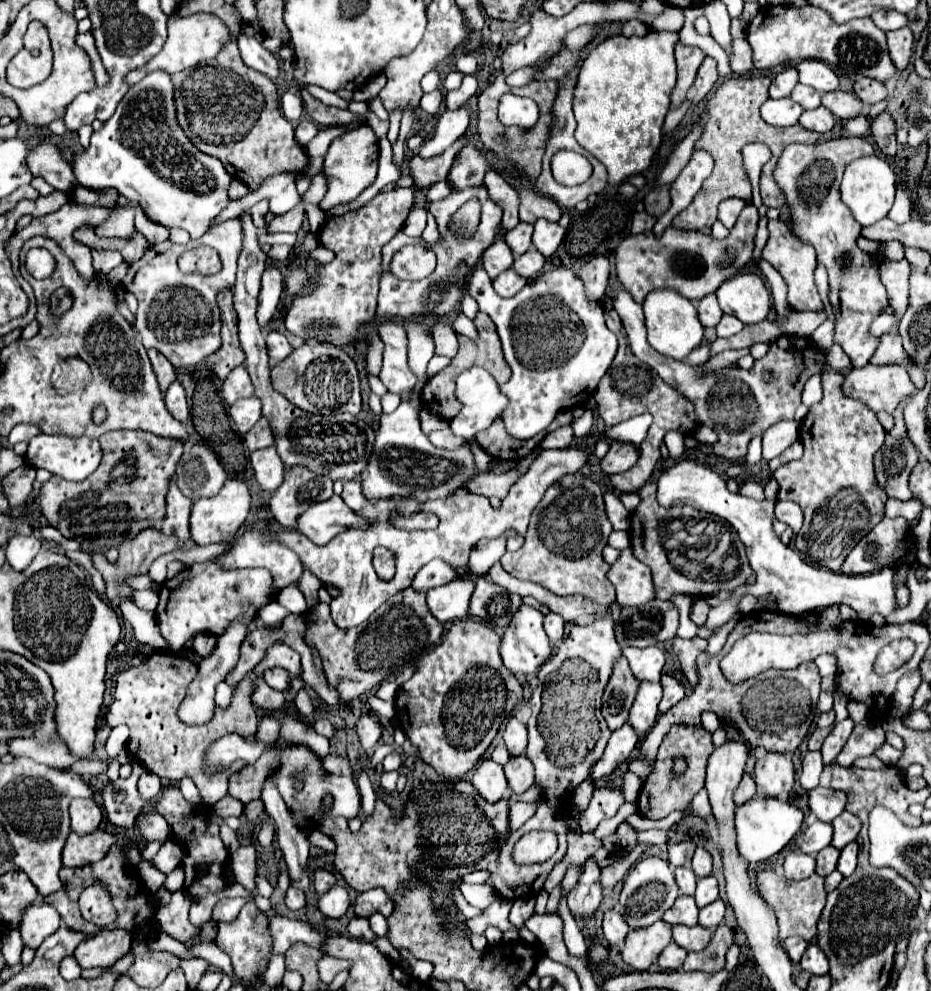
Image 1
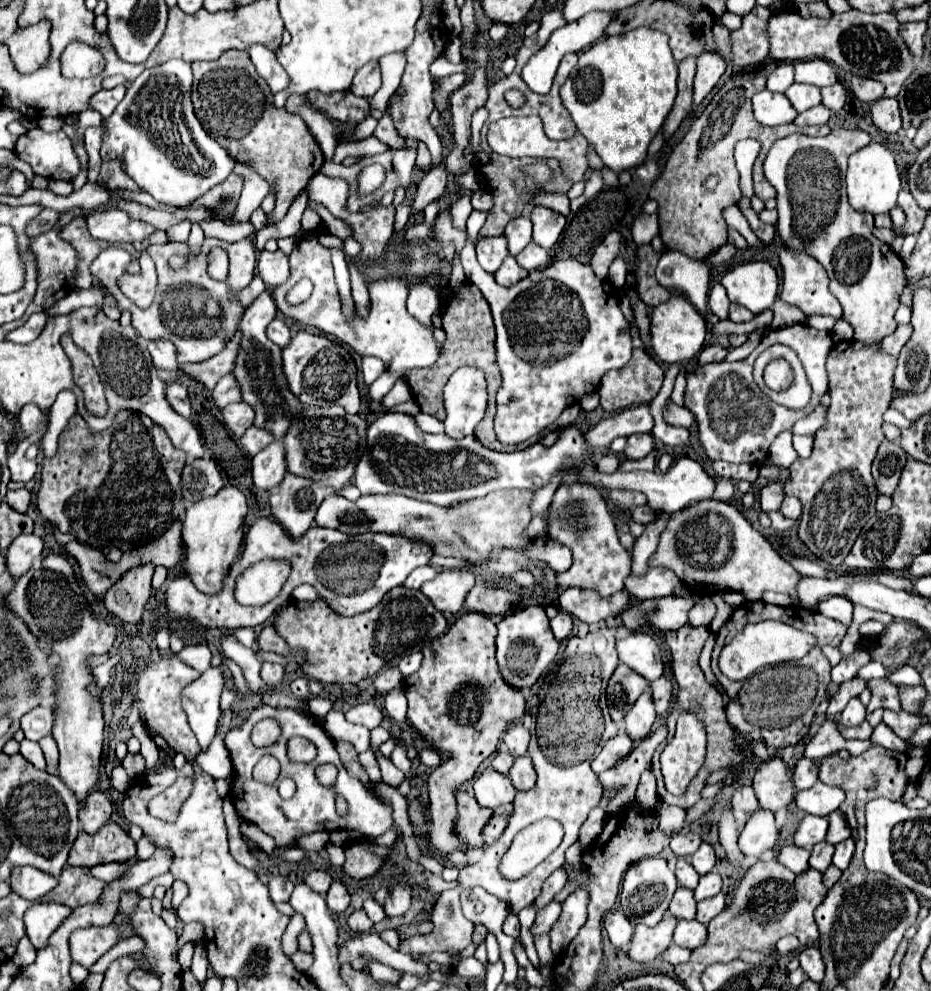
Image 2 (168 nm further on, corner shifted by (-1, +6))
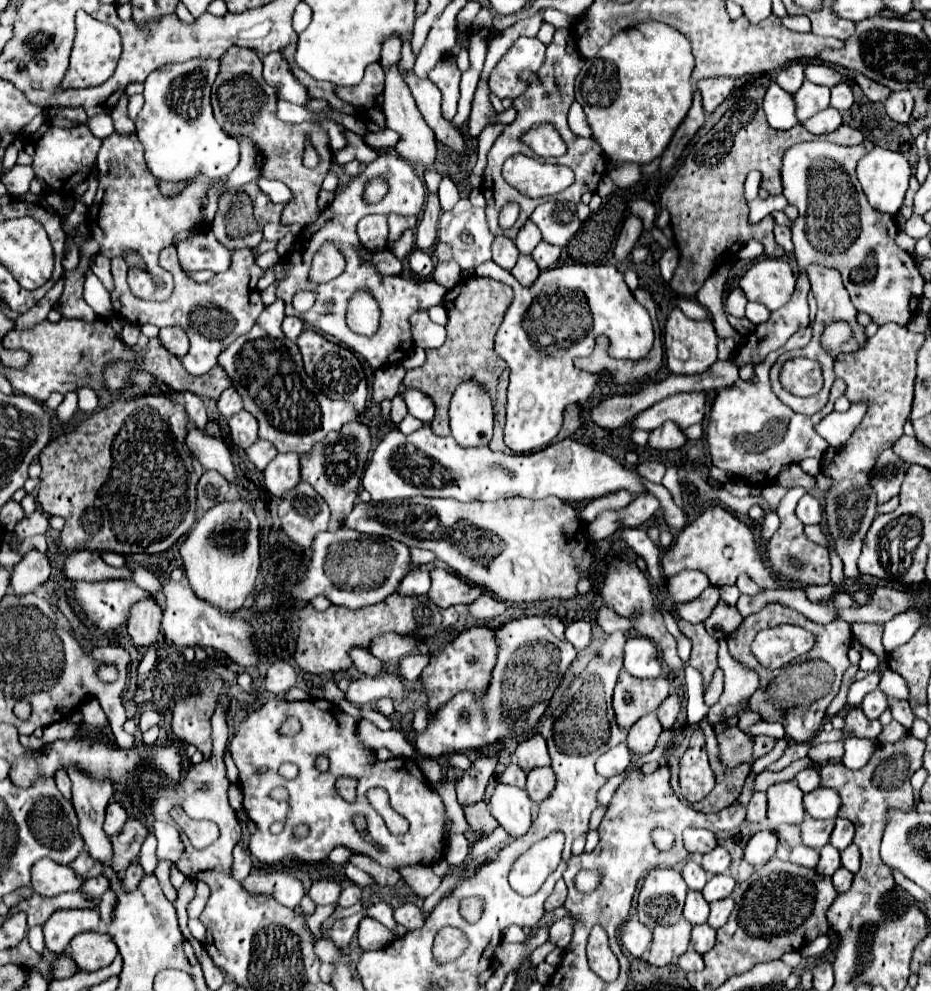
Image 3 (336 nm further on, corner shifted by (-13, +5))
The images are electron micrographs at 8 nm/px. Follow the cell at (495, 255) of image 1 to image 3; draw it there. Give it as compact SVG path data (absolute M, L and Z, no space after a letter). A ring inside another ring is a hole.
M495 237L491 245L491 253L493 253L493 261L507 271L517 263L517 257L519 257L517 245L513 243L513 239L507 239L507 237Z

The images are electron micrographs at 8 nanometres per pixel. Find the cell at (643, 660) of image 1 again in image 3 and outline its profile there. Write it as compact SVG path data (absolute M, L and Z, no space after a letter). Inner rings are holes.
M641 635L627 639L623 665L633 677L639 677L639 679L663 675L663 665L659 663L659 651L655 643Z

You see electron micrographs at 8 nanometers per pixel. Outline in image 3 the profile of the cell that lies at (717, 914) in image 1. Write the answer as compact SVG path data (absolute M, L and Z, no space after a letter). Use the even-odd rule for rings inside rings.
M727 897L727 899L723 899L723 901L711 903L711 915L709 915L707 923L709 923L713 929L719 929L721 925L725 925L727 919L729 919L729 915L731 915L731 911L733 911L733 905L735 905L733 897Z

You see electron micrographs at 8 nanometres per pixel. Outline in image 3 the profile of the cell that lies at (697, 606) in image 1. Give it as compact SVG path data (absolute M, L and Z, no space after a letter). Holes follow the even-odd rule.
M723 601L717 603L713 613L705 621L705 629L715 637L715 639L725 639L733 629L741 625L743 617L733 605L727 605Z

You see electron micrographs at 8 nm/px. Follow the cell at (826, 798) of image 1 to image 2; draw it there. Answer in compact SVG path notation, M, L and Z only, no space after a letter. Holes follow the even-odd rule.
M817 782L813 788L809 790L801 790L795 794L795 804L799 810L813 814L813 816L827 816L825 812L833 812L839 808L839 804L845 800L845 792L835 788L835 786L827 786L823 782Z

